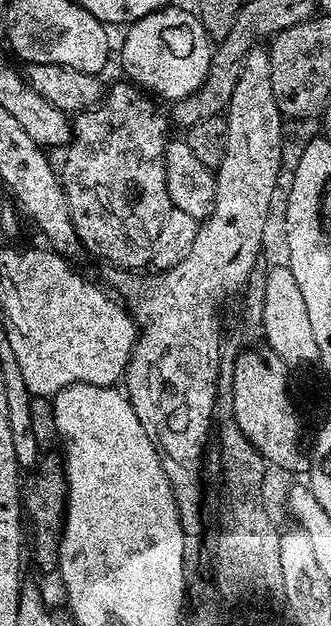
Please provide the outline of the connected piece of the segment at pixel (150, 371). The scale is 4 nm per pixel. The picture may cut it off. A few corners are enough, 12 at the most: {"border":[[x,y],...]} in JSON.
{"border":[[267,47],[226,113],[190,254],[130,281],[128,401],[189,549],[214,432],[220,320],[280,176]]}

